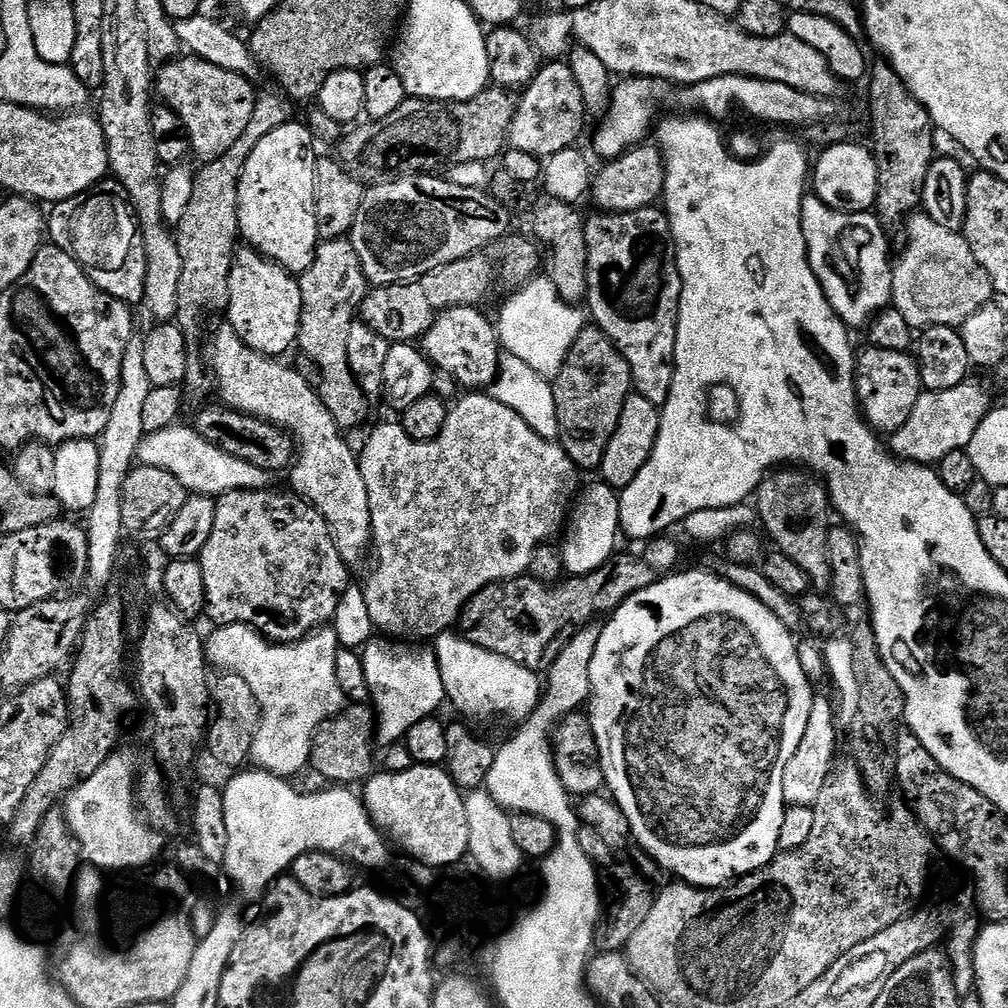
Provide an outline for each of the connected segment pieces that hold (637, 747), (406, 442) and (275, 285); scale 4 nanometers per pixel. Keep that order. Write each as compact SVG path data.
M680 570L675 574L668 574L663 578L657 579L656 583L651 584L646 590L642 590L638 594L626 598L626 602L622 602L622 606L618 606L615 612L607 617L606 623L608 625L605 623L600 629L598 646L594 650L594 658L590 662L590 674L588 677L590 678L590 686L592 687L592 695L586 712L592 722L594 738L598 742L600 761L602 762L607 791L610 793L611 799L615 800L618 807L622 810L622 814L626 814L626 822L630 822L632 840L635 843L640 843L638 845L639 851L652 857L653 861L657 865L661 864L666 871L673 872L676 875L673 877L677 881L691 884L693 888L723 888L724 885L731 884L733 880L747 876L749 872L757 872L759 868L767 868L778 855L779 834L781 833L784 811L786 809L786 803L783 798L782 778L786 766L789 765L790 758L798 750L798 744L802 741L802 736L806 734L806 724L810 720L814 694L812 694L812 684L808 681L808 672L804 669L803 662L800 661L799 650L796 649L797 637L790 630L786 630L786 626L782 626L782 622L778 618L774 618L774 614L770 610L766 610L766 606L762 606L762 602L758 602L758 598L754 598L750 594L738 590L738 586L730 586L730 582L726 582L718 574L712 573L711 576L708 572L684 571Z
M464 394L449 407L448 417L435 440L412 440L406 434L403 423L380 424L372 432L372 437L364 444L364 453L358 456L362 478L366 478L366 494L372 503L372 546L374 553L372 577L364 588L366 607L370 610L373 629L380 628L385 637L403 638L408 642L432 642L443 632L449 631L459 621L460 611L468 605L470 598L499 580L513 580L527 573L532 551L539 544L551 541L552 535L565 527L570 509L581 487L576 463L569 458L566 450L556 440L539 436L526 421L510 406L498 402L490 394Z
M240 246L236 249L236 257L232 263L230 270L230 302L226 309L226 323L238 334L238 338L242 338L242 342L246 342L246 346L250 346L250 350L258 350L263 356L270 356L273 358L283 357L283 352L288 352L300 339L300 319L302 318L302 290L300 289L299 279L293 273L281 266L275 264L273 260L267 260L261 252L247 246Z

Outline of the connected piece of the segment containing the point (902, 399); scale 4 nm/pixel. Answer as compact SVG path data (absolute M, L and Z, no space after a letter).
M865 347L865 352L862 351L856 357L856 396L860 399L860 410L864 414L864 419L867 420L869 426L877 433L891 434L897 432L902 426L906 426L906 418L910 418L910 413L914 410L914 402L918 402L922 385L920 383L920 366L915 355L908 352L899 352L898 350L886 350L885 348Z

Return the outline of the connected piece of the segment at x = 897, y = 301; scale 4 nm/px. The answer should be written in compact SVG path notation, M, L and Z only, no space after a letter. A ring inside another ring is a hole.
M913 214L906 221L908 245L892 266L891 307L898 309L902 318L914 330L934 326L959 329L967 325L987 304L993 303L994 293L990 274L978 266L974 250L966 242L963 231L946 230L926 214Z

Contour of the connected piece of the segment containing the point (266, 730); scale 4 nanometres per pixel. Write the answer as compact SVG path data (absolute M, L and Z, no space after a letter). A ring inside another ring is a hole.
M222 624L211 630L213 632L207 633L204 641L209 665L238 674L238 678L242 678L249 684L250 690L254 690L254 698L258 698L260 703L260 734L254 738L251 763L257 769L275 776L296 778L292 776L298 775L300 767L303 764L305 767L306 762L311 761L312 737L322 722L340 715L346 707L342 686L338 686L338 674L334 674L334 660L341 650L335 627L325 626L296 644L275 643L248 624Z

